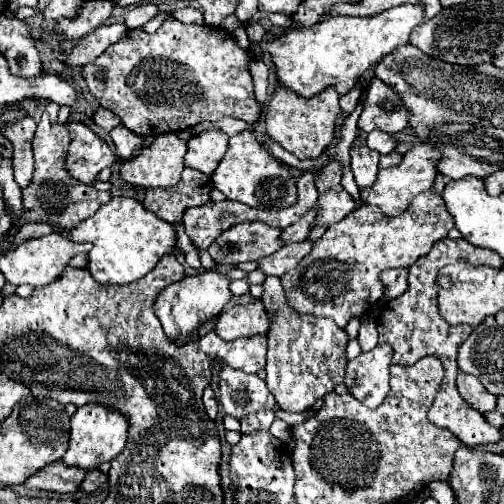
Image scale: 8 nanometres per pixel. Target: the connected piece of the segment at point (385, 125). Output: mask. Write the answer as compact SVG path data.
M372 78L364 92L362 114L358 118L358 128L362 132L382 130L396 134L408 126L408 110L404 108L400 96L392 92L382 80Z

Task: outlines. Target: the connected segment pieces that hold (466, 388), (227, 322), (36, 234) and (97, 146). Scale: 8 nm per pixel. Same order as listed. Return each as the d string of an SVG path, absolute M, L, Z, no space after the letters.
M458 372L456 384L458 384L460 396L462 396L472 408L476 408L478 412L484 414L484 412L496 408L496 396L492 396L490 392L486 392L486 388L480 384L480 380L478 380L476 376Z
M254 300L246 306L232 306L226 310L214 330L224 340L236 340L236 338L250 338L256 334L266 334L270 328L270 312L264 308L262 300Z
M28 222L28 224L24 224L20 228L20 232L16 234L14 242L24 242L24 240L30 240L30 238L40 238L40 236L52 234L52 232L58 232L58 228L54 228L48 222Z
M70 122L68 130L72 134L72 140L66 156L66 170L74 180L80 180L82 184L92 184L100 170L116 162L116 154L88 126L80 122Z

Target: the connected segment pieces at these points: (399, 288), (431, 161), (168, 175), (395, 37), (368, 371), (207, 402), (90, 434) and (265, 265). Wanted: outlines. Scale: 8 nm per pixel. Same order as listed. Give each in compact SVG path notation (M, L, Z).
M400 268L400 270L388 270L384 274L384 284L386 284L386 300L392 300L396 296L400 296L402 292L406 292L408 288L408 268Z
M416 144L412 150L408 150L404 154L404 158L398 166L378 170L376 182L370 188L360 190L360 200L364 204L380 208L386 216L398 216L400 212L404 212L404 208L408 208L408 204L412 202L414 196L432 188L432 180L436 178L436 172L438 172L436 170L438 158L440 158L440 152L436 152L436 148L432 148L428 144Z
M176 134L156 136L154 142L142 148L136 158L122 162L120 176L132 186L172 188L180 182L184 154L186 142L182 142Z
M424 2L394 6L368 18L334 16L314 24L312 28L288 30L278 40L262 44L262 48L272 54L272 60L278 68L280 84L288 86L300 96L310 98L322 92L326 86L334 86L338 94L346 94L356 86L358 78L366 70L370 70L378 60L388 56L396 46L406 44L410 32L424 22L424 16Z
M378 344L370 352L362 352L354 358L344 376L344 384L350 394L354 394L364 406L376 408L388 394L388 366L392 358L392 348L388 344Z
M206 388L204 390L204 406L206 406L208 416L214 420L216 414L218 414L218 402L216 402L216 396L214 396L214 390L212 388Z
M84 404L76 410L72 416L72 430L70 430L70 442L68 450L62 458L66 466L78 466L84 470L94 470L102 462L110 462L116 458L126 444L126 432L128 432L128 422L126 416L114 410L108 410L98 404Z
M304 240L298 244L286 244L280 250L276 250L274 254L258 260L258 268L264 274L274 274L274 276L282 276L288 270L296 268L298 262L312 250L312 242Z

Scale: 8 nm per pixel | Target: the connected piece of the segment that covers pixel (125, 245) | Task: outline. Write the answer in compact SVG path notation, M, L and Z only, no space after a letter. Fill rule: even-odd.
M112 198L102 204L100 210L82 220L68 234L72 242L92 242L94 248L88 252L86 270L100 284L128 284L142 276L146 276L156 262L174 250L176 232L174 228L154 216L150 210L142 206L142 202L134 198Z

